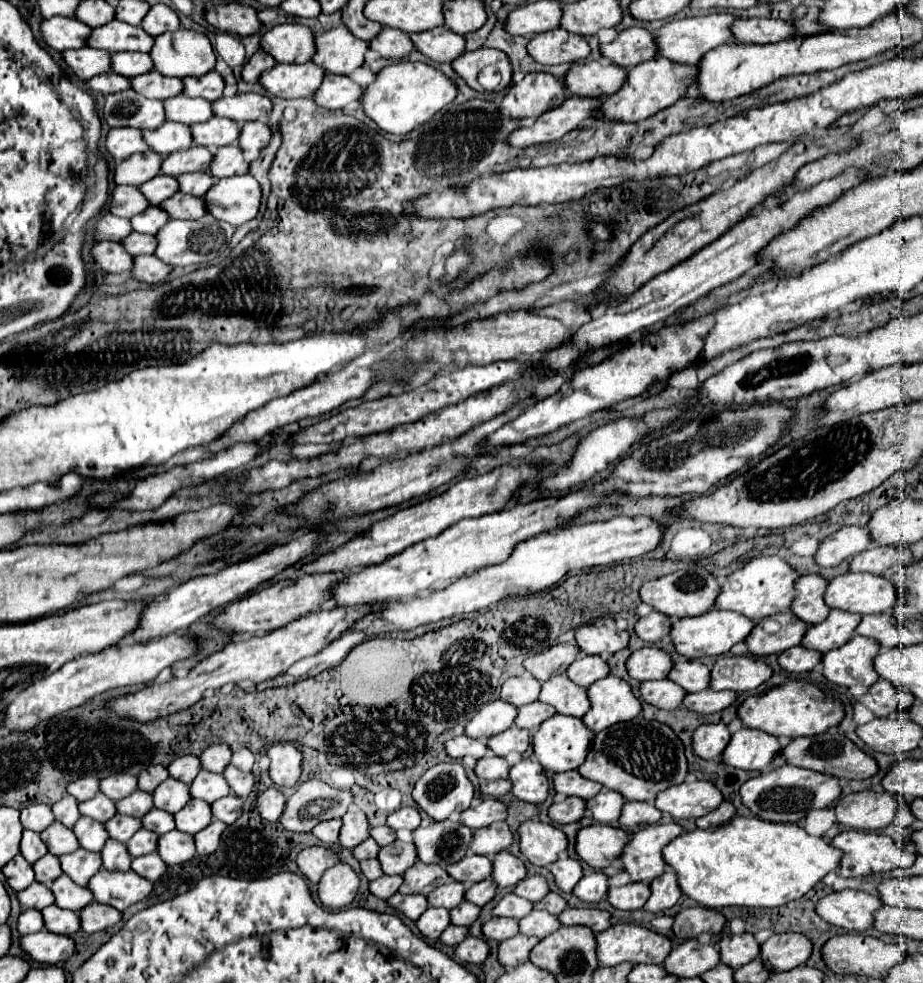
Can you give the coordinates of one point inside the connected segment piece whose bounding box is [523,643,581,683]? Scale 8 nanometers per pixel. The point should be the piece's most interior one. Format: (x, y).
(556, 660)

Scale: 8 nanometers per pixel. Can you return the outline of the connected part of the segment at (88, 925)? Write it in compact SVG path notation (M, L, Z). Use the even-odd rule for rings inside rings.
M89 903L79 913L81 917L81 929L85 933L97 933L107 927L115 927L121 921L121 911L115 911L115 907L107 907L101 903Z

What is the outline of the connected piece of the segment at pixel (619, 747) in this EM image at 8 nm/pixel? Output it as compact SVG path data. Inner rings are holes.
M635 717L633 721L617 723L609 729L603 729L595 737L587 761L579 767L579 773L591 781L601 783L607 789L619 791L625 801L647 801L653 803L659 791L665 791L671 785L679 785L687 775L687 757L681 739L659 721L647 721Z

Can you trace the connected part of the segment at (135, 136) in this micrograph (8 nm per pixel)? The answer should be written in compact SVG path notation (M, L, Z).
M133 127L111 129L107 133L107 145L105 147L117 163L127 159L133 153L143 153L149 149L147 143L143 143L143 133L139 129L133 129Z

